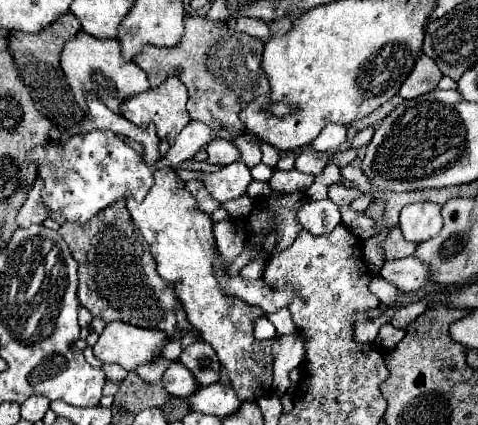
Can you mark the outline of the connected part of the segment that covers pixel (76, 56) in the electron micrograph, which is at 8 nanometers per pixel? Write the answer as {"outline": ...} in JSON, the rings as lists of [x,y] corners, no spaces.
{"outline":[[[80,31],[78,35],[70,37],[64,43],[64,49],[60,53],[60,67],[64,71],[66,83],[70,85],[72,93],[76,97],[76,103],[82,109],[86,109],[86,103],[84,103],[84,93],[86,91],[96,95],[114,113],[120,113],[118,107],[128,95],[148,91],[146,73],[136,63],[130,63],[130,61],[122,59],[118,41],[114,41],[114,39],[94,39],[92,35],[86,35],[84,31]]]}

